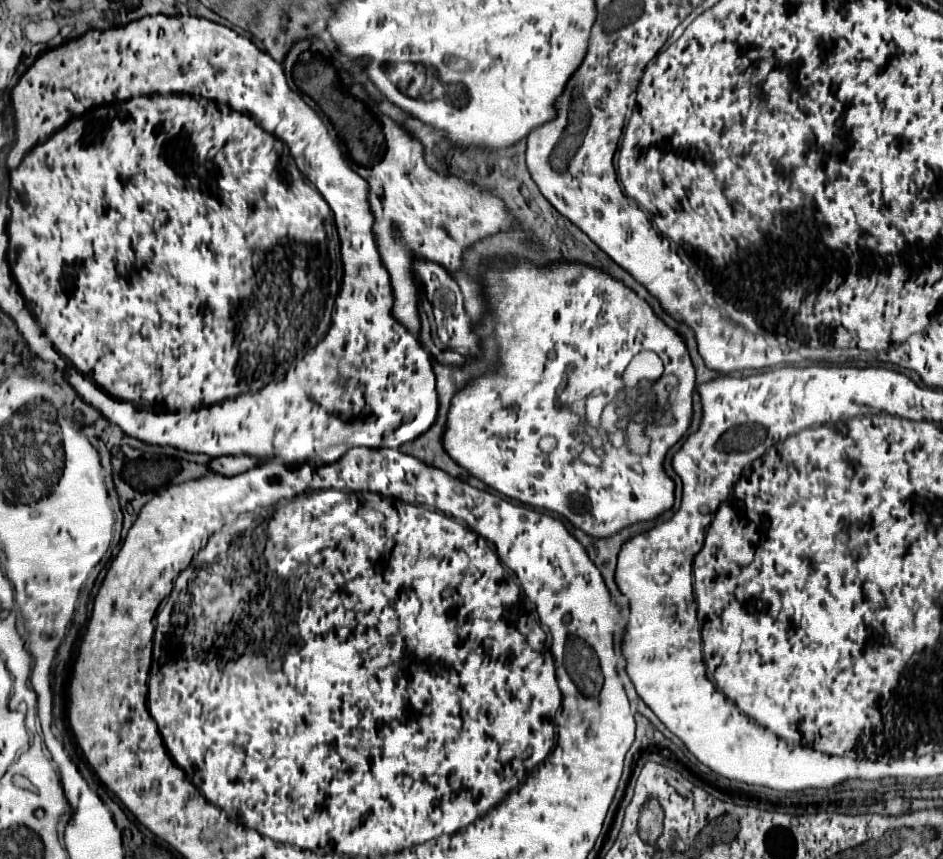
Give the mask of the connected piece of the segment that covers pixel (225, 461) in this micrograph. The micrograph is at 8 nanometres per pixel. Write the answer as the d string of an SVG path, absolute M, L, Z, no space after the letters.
M238 455L238 457L218 457L218 459L210 459L208 461L208 471L220 473L220 475L234 475L240 471L248 471L252 467L256 467L256 459L248 459L246 455Z

